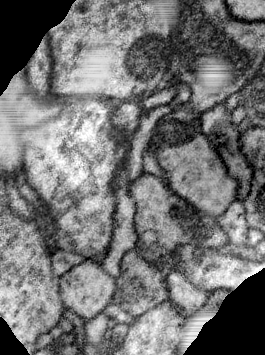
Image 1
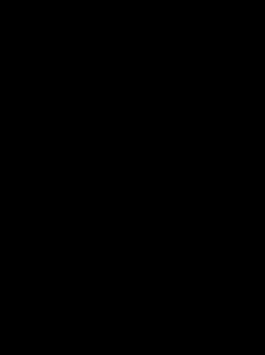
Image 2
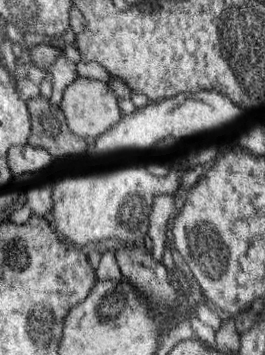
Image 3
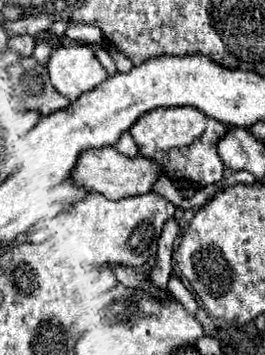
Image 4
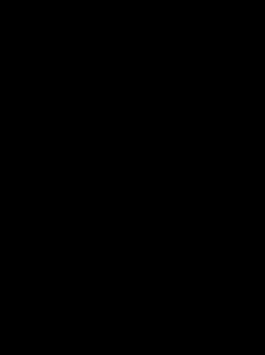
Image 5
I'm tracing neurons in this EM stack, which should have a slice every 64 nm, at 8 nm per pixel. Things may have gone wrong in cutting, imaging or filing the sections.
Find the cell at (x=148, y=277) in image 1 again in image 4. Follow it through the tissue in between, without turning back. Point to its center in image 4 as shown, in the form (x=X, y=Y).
(x=35, y=93)

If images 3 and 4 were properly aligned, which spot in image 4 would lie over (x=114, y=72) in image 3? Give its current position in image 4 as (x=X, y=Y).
(x=102, y=35)

